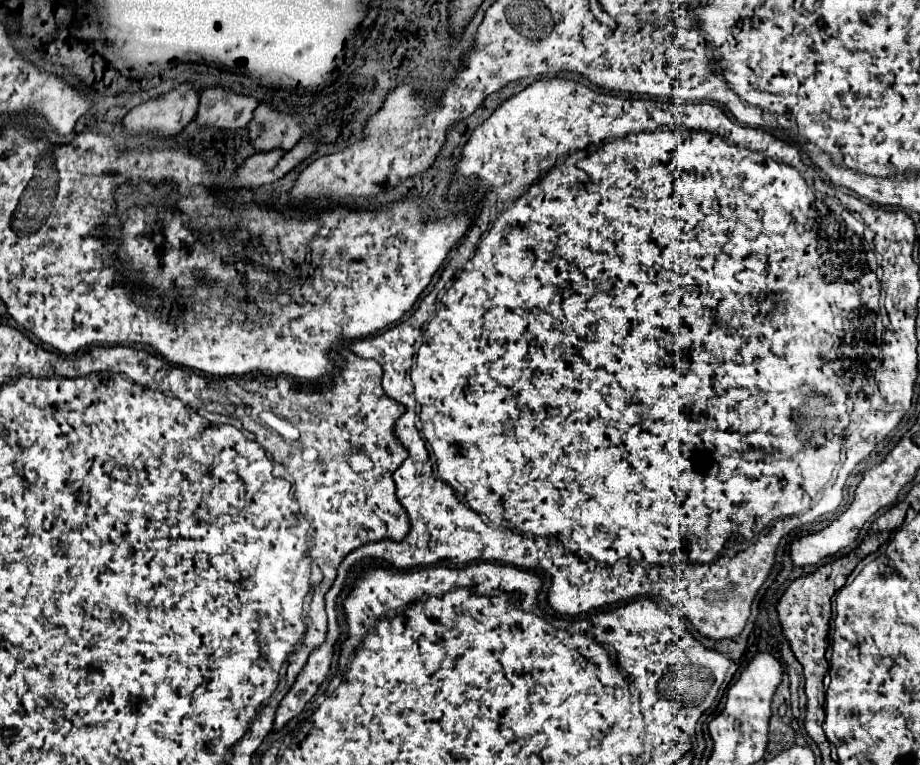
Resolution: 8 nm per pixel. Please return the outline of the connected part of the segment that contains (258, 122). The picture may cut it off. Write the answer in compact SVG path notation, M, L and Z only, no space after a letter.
M260 104L254 110L248 124L248 140L256 152L270 152L276 148L288 152L300 138L302 128L298 118L278 114L268 104Z

